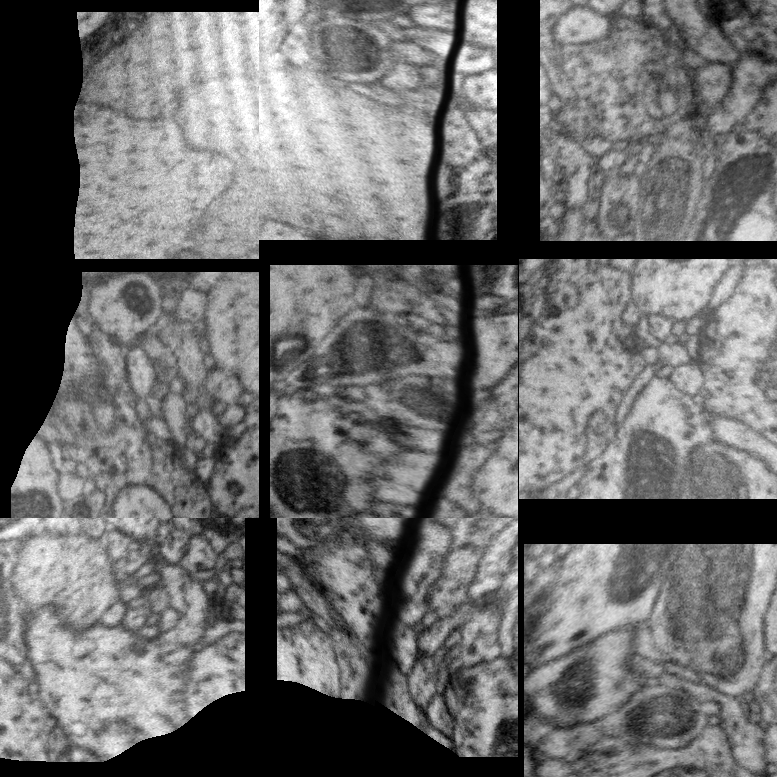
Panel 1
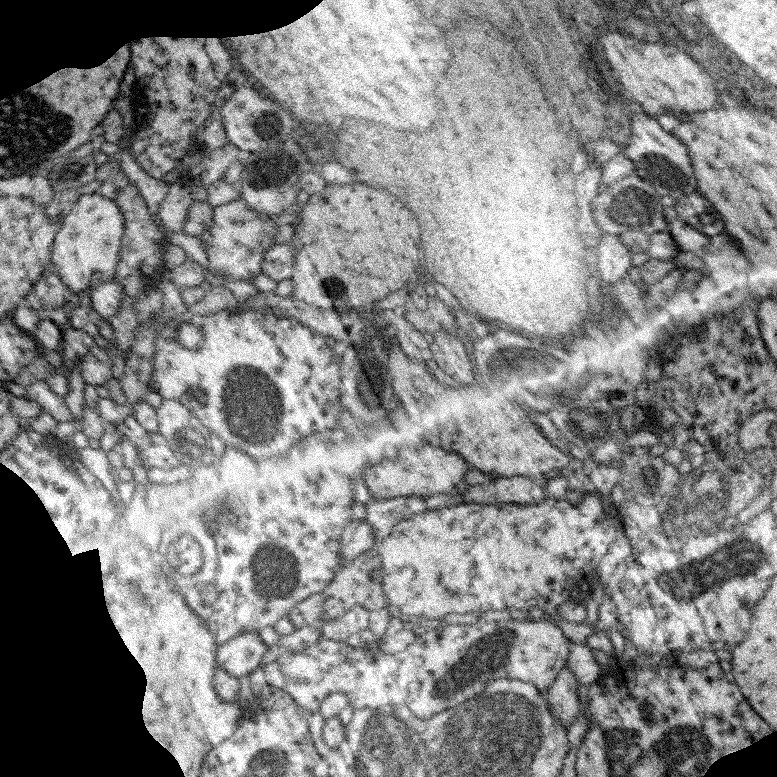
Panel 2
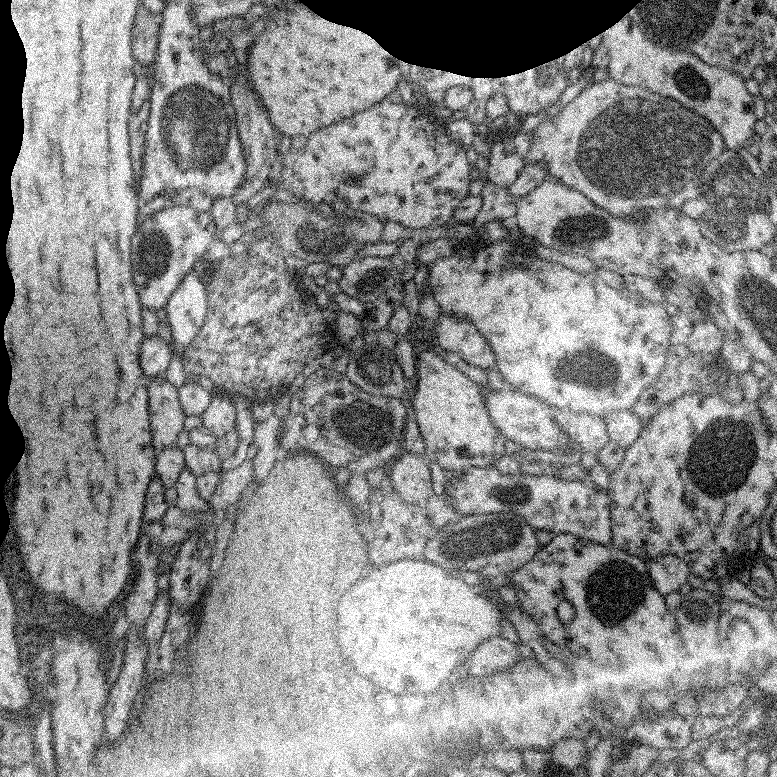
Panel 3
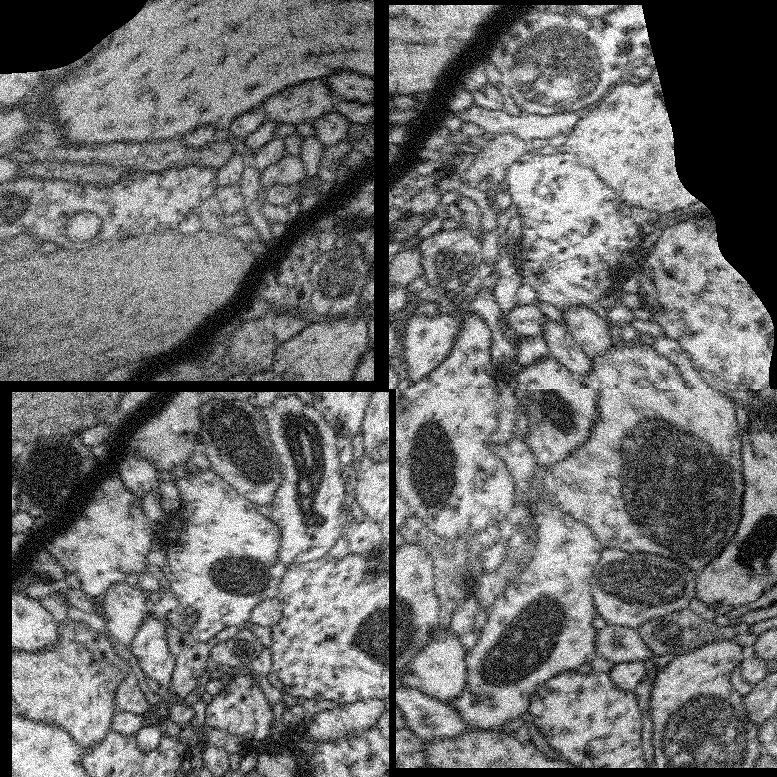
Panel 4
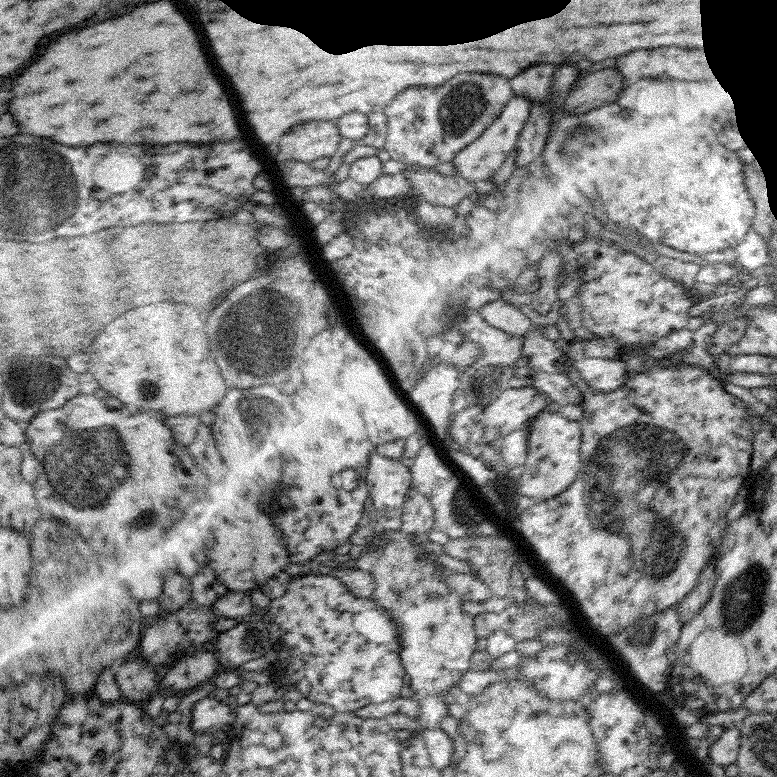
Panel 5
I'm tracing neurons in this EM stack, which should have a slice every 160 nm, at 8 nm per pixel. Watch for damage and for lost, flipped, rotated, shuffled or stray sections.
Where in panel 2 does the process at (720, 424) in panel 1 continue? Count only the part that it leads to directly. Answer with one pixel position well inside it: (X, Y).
(562, 700)

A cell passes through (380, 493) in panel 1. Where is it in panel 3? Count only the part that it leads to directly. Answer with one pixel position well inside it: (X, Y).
(555, 504)

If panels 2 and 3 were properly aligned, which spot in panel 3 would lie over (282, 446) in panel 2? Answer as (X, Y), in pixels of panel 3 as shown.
(621, 549)

